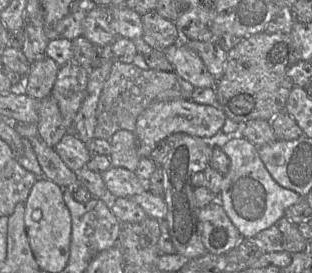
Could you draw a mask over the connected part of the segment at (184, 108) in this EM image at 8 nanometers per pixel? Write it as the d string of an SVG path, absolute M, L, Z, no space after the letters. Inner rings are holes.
M191 99L156 102L147 107L137 118L134 134L137 141L137 151L141 158L149 158L159 142L173 133L186 133L202 139L210 139L220 131L226 116L219 108L203 105Z

